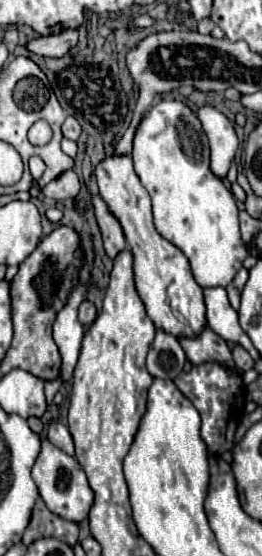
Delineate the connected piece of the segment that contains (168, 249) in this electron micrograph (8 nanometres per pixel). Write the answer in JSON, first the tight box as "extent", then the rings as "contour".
{"extent":[95,155,205,337],"contour":[[[107,155],[95,165],[95,179],[99,187],[99,195],[115,213],[115,219],[121,223],[127,245],[133,253],[133,269],[135,269],[135,287],[139,297],[145,303],[149,319],[155,327],[175,335],[175,337],[195,337],[205,327],[205,303],[203,289],[195,283],[189,261],[181,249],[171,245],[171,241],[163,239],[153,225],[151,217],[151,201],[147,189],[141,185],[133,161],[129,155]]]}

